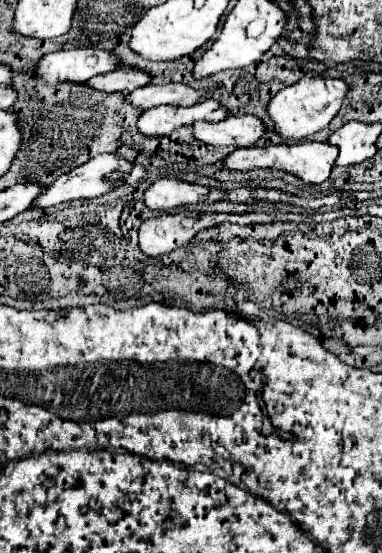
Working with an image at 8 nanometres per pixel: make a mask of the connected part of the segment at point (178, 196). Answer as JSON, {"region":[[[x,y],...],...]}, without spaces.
{"region":[[[159,178],[143,194],[145,206],[149,210],[171,210],[177,206],[189,206],[197,202],[219,202],[227,200],[231,192],[221,192],[213,188],[203,188],[197,184],[187,184],[183,180]]]}

